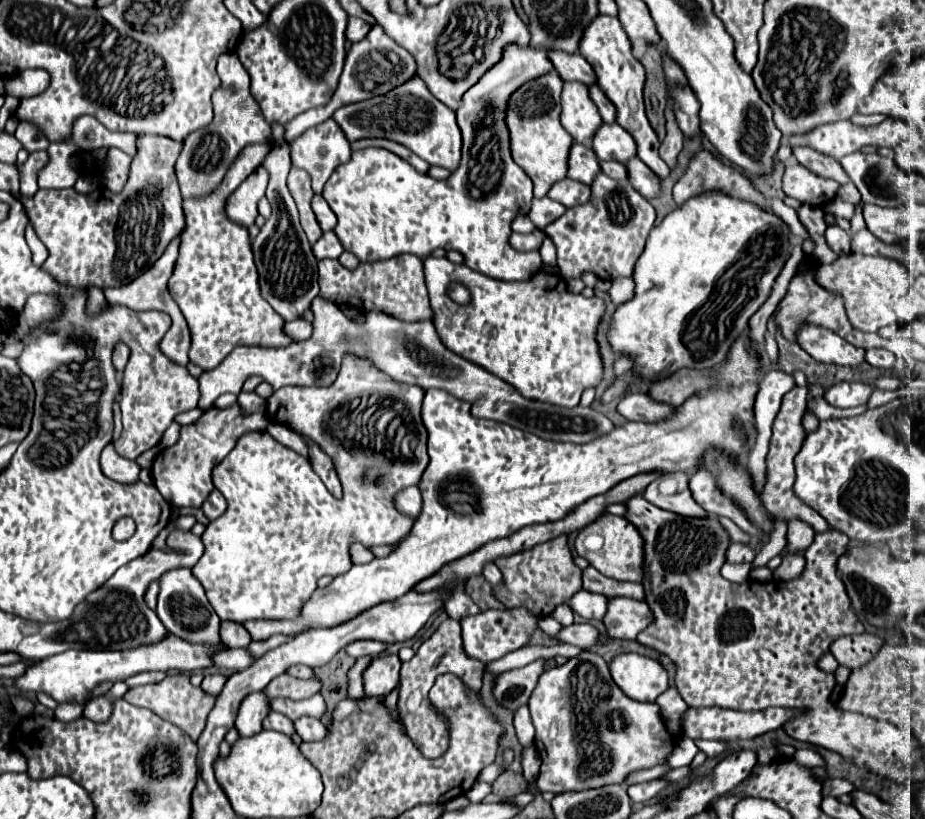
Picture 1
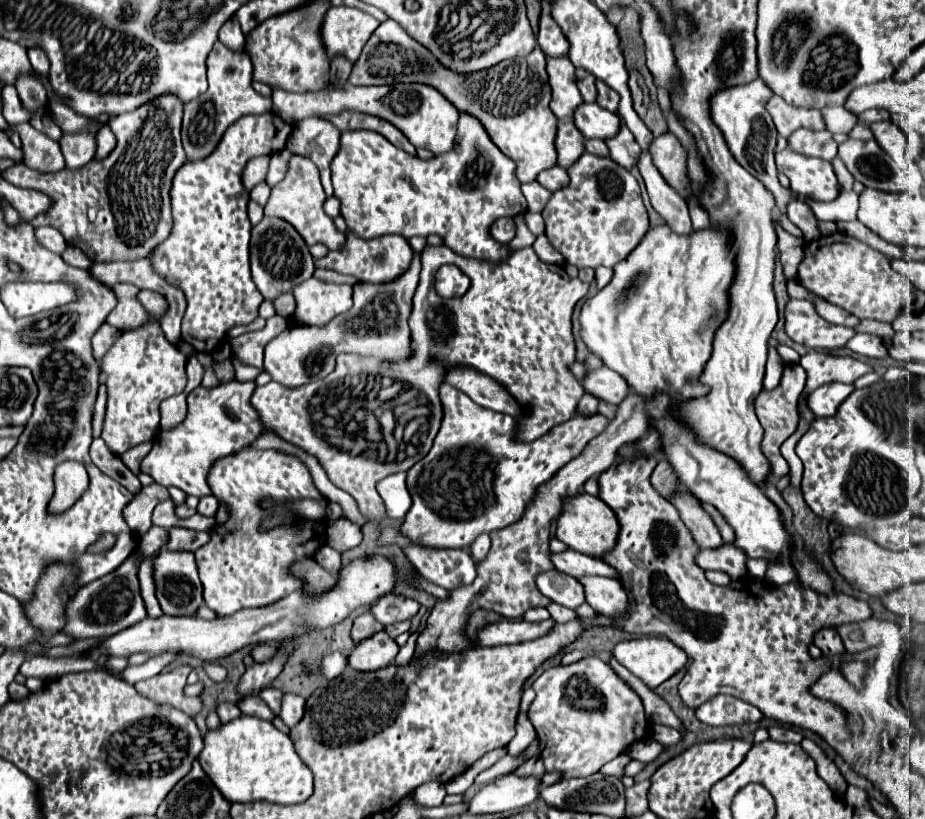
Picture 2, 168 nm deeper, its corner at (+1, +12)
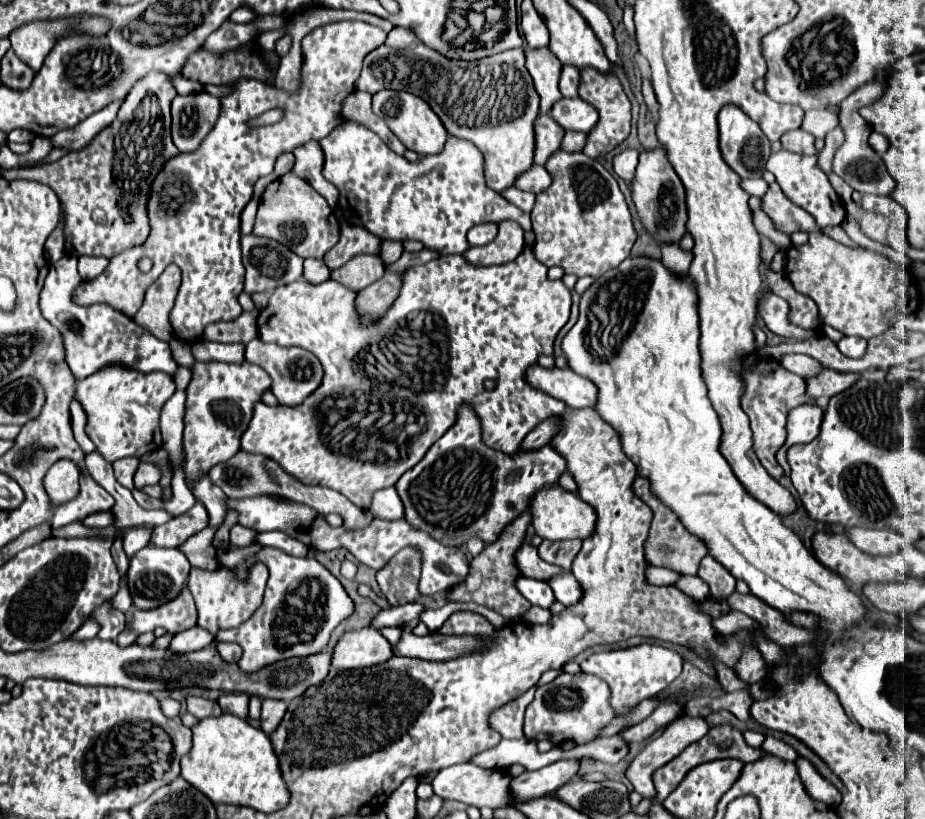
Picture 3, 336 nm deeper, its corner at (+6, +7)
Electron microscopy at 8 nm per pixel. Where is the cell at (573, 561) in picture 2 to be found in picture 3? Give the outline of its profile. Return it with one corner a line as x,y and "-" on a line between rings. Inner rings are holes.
523,544
523,548
519,548
517,556
517,568
521,570
523,576
529,576
529,578
537,578
537,580
549,580
557,574
563,574
567,570
563,568
557,568
555,564
549,564
545,562
539,554
537,554
537,548
531,546
531,544

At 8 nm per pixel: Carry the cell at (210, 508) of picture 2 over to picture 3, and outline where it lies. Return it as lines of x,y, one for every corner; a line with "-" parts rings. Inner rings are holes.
195,502
195,506
191,510
187,510
185,514
173,518
171,522
153,528
149,546
155,548
175,548
179,544
183,544
183,540
187,540
189,536
193,536
195,532
203,530
209,522
207,510
203,508
203,504

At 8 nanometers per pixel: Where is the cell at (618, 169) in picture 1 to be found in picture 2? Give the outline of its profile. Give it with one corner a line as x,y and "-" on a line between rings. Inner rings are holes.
586,139
584,141
584,149
592,155
600,155
600,157
608,157
608,147
602,139

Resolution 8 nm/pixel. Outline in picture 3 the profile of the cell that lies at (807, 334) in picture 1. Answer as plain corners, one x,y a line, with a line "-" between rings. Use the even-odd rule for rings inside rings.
769,294
769,296
761,296
759,302
759,314
763,316
767,328
783,338
793,338
793,340
805,340
813,334
817,334
815,330
805,330
797,324
791,322
791,308
787,304
787,300

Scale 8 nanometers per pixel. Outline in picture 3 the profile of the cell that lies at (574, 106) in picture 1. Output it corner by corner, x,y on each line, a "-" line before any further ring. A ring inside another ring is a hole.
525,48
527,56
527,70
533,76
535,88
541,96
541,114
549,114
553,104
563,98
559,90
559,76
563,64
557,60
557,56
549,48

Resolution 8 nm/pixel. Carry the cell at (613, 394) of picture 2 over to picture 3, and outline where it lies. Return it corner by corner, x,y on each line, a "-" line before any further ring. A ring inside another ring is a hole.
529,368
527,370
529,384
535,388
555,396
557,400
563,400
569,408
587,408
597,404
599,388
585,376
573,372
573,370
561,370
561,368

